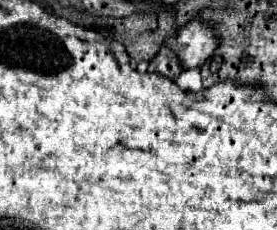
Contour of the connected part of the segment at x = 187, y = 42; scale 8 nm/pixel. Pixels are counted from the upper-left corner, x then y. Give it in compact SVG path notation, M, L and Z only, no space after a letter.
M192 18L176 36L176 54L184 68L202 66L214 54L216 46L218 34L202 18Z

